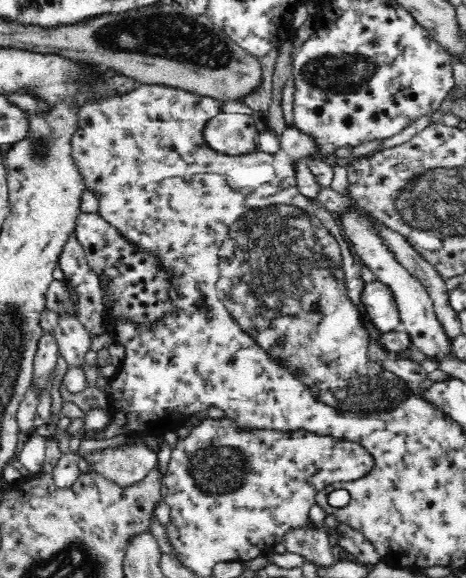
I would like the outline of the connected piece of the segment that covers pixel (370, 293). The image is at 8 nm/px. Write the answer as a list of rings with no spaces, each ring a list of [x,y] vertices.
[[[374,279],[365,285],[362,294],[363,313],[371,327],[383,334],[403,329],[398,301],[387,284]]]

